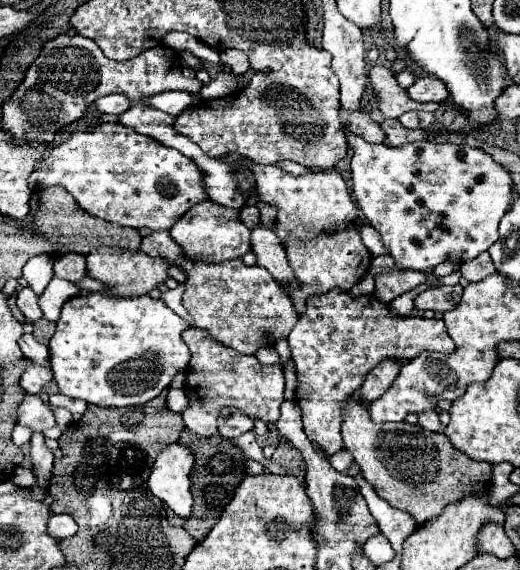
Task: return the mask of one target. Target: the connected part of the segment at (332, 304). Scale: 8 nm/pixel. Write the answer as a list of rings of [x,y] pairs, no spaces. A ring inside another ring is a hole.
[[[331,289],[325,295],[307,299],[307,309],[287,337],[297,369],[297,389],[293,401],[301,409],[303,431],[327,455],[343,449],[341,423],[343,401],[351,397],[365,381],[367,373],[383,359],[415,359],[421,351],[453,353],[455,343],[445,331],[441,319],[401,317],[375,293],[353,297],[347,291]]]

